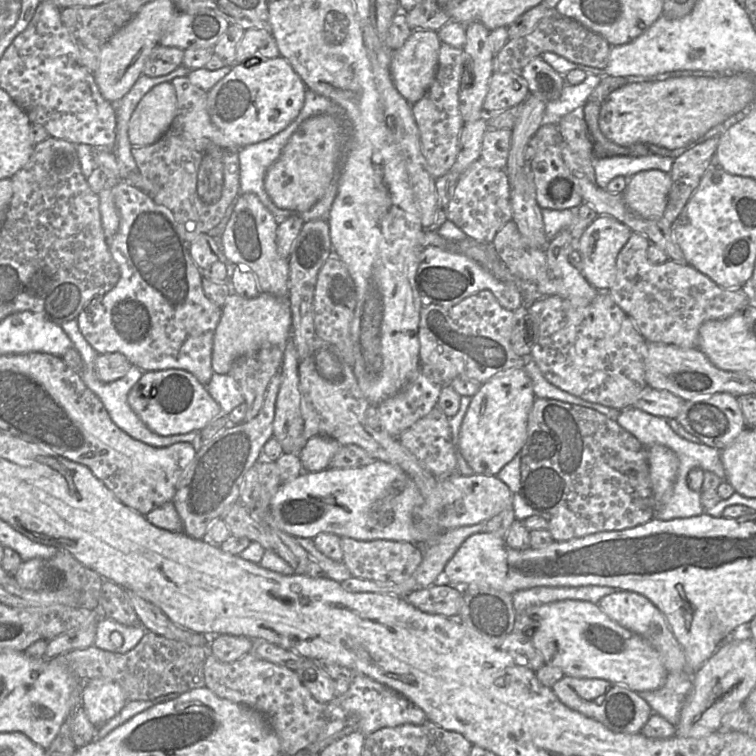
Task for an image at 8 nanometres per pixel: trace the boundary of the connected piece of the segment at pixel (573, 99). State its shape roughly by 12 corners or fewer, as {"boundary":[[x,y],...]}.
{"boundary":[[601,77],[565,85],[547,102],[544,122],[582,109]]}

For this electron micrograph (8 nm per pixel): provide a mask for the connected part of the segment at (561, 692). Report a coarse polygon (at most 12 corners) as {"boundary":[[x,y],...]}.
{"boundary":[[564,675],[551,690],[613,732],[640,733],[654,713],[637,692]]}

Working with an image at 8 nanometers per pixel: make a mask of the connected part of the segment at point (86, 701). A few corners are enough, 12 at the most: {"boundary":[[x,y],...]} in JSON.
{"boundary":[[116,682],[82,684],[80,706],[96,727],[126,703]]}

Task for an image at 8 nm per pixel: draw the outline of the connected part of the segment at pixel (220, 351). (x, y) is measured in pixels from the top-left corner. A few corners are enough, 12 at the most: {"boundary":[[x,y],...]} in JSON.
{"boundary":[[230,294],[222,306],[212,369],[291,338],[287,297]]}

